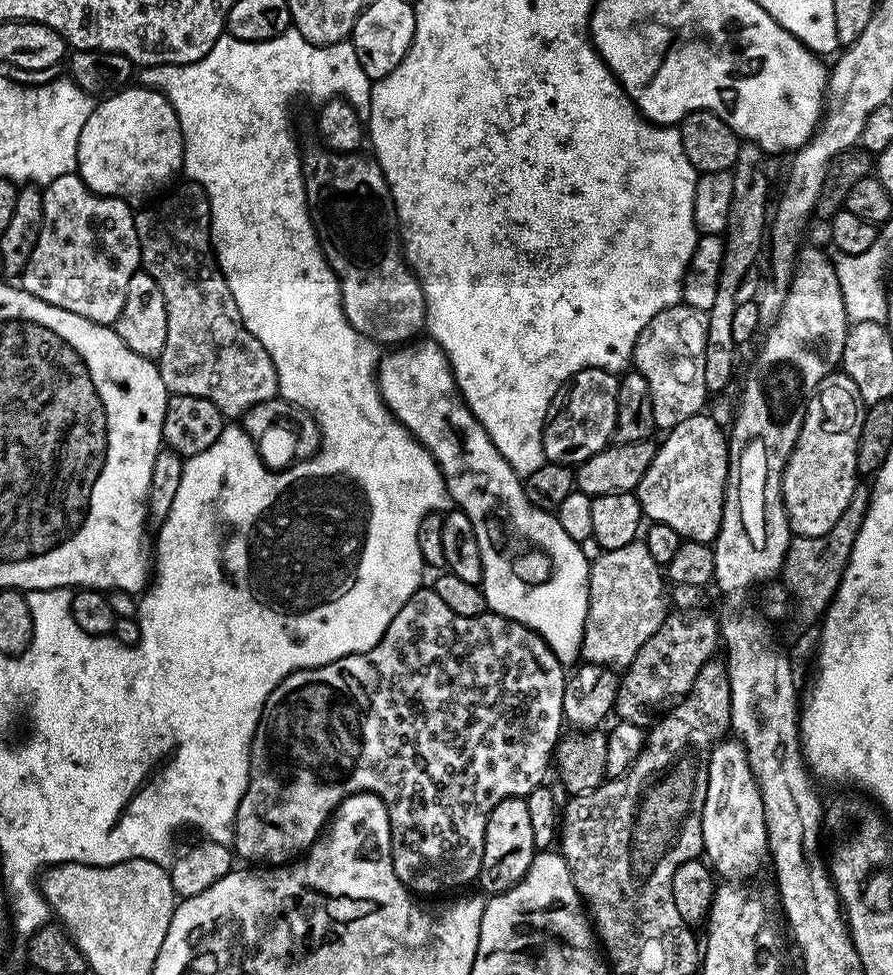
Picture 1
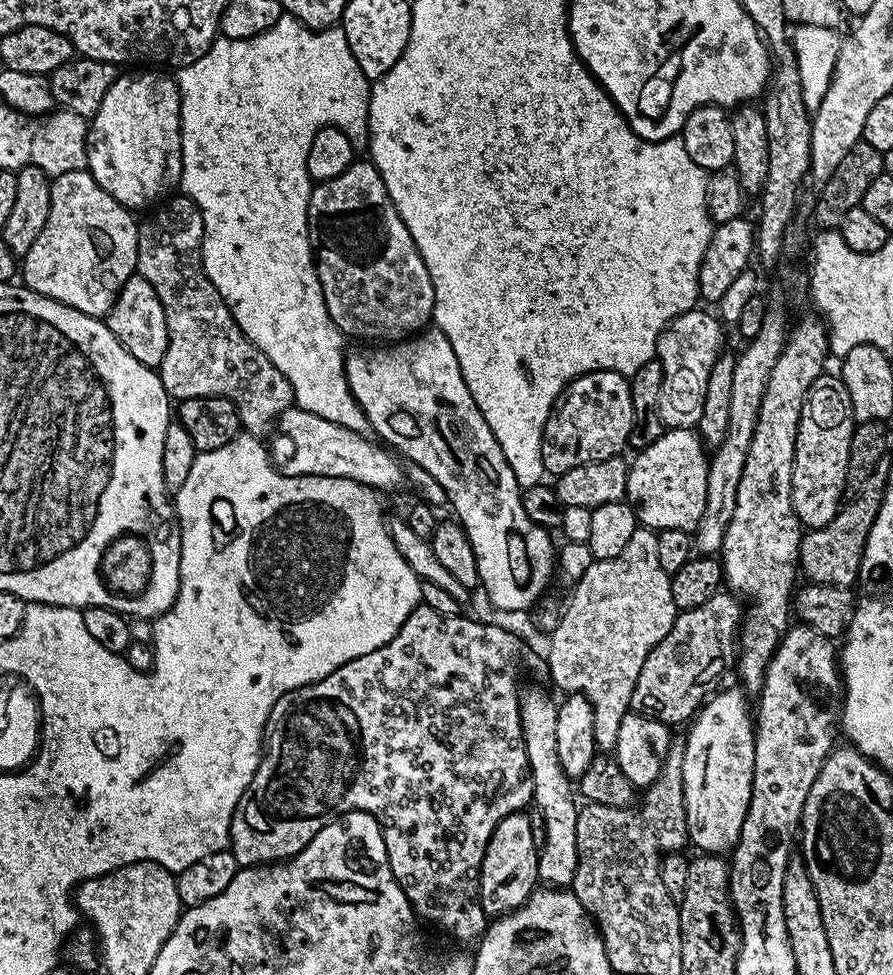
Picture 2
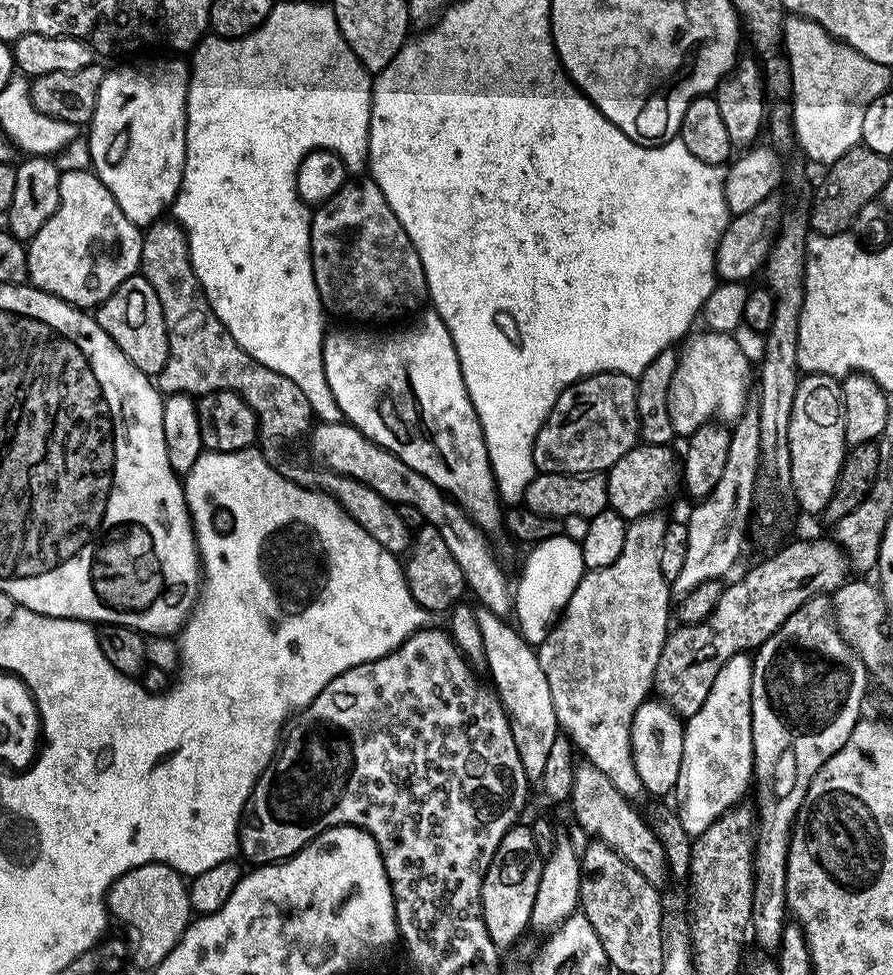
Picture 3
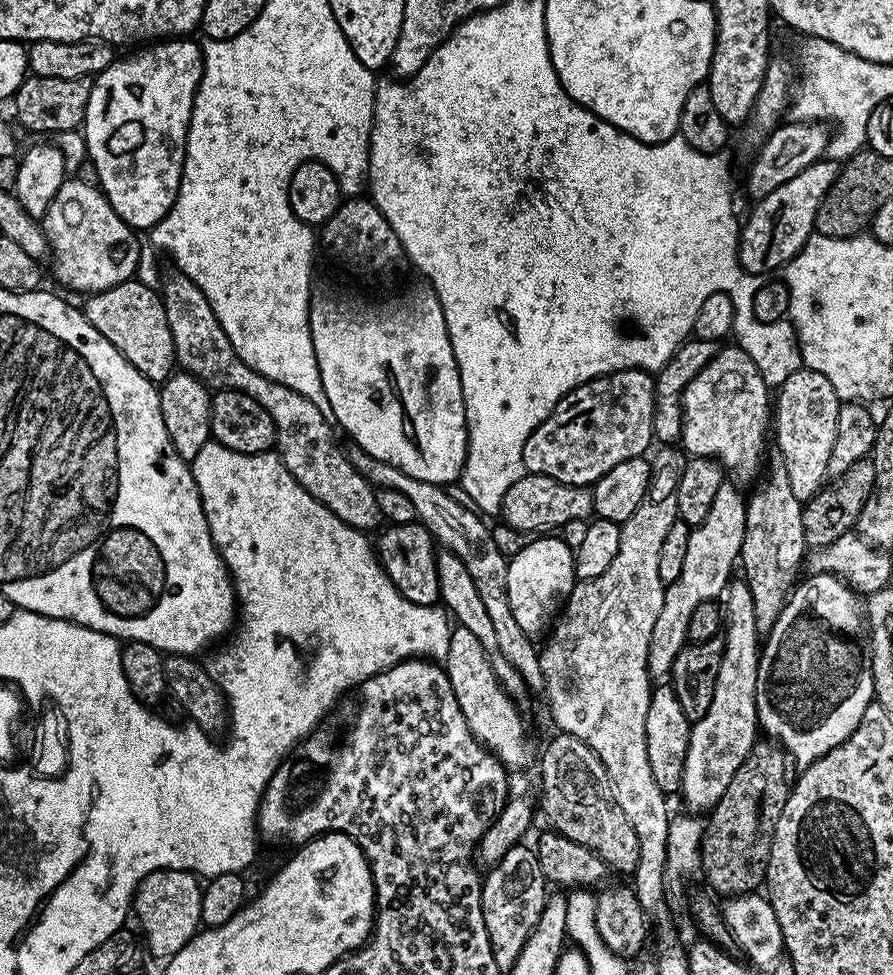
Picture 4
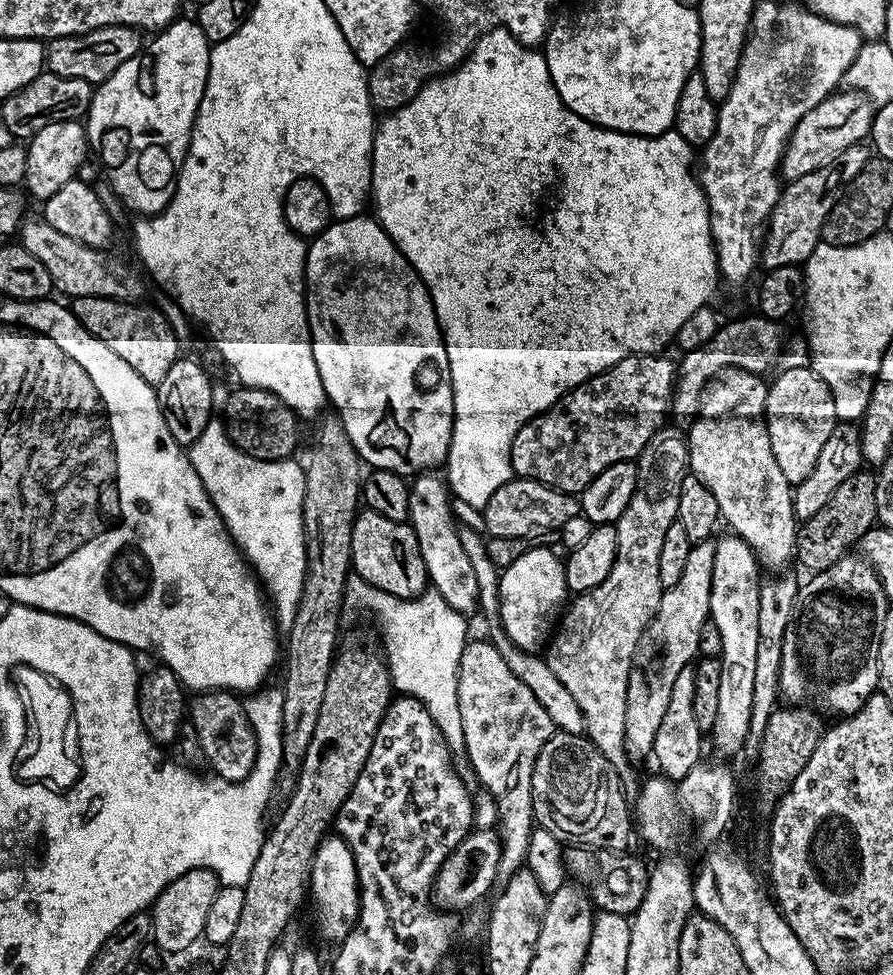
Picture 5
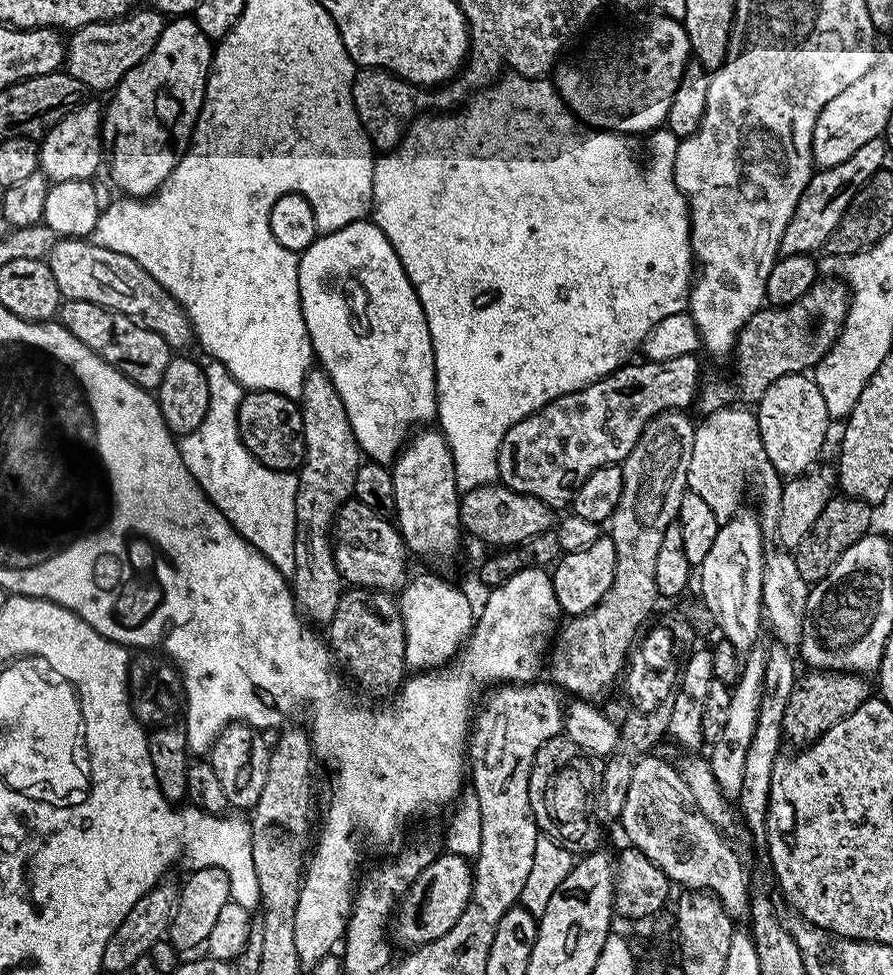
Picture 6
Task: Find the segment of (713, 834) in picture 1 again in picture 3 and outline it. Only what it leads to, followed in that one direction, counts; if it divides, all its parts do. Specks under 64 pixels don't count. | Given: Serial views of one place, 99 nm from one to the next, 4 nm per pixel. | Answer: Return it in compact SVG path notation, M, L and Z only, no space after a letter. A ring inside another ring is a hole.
M740 652L736 656L732 656L726 662L726 666L722 666L722 670L718 670L718 678L714 678L714 686L710 686L710 694L706 694L706 702L702 702L702 710L698 710L698 714L687 717L684 726L684 745L682 746L682 770L678 774L678 782L674 789L674 797L680 803L678 813L681 818L682 826L685 827L686 834L695 838L701 836L710 825L718 818L722 818L722 814L726 814L730 809L737 807L741 803L740 800L744 796L744 791L749 791L750 785L754 780L752 771L752 662L753 657L748 652Z

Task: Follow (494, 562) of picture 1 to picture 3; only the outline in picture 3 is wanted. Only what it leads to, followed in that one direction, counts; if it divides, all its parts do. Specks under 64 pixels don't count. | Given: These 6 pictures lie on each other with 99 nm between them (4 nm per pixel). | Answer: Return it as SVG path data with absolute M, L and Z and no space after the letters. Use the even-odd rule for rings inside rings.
M434 310L421 311L412 322L409 328L401 330L400 336L379 336L376 330L329 331L322 350L326 382L347 423L402 458L410 470L418 470L418 474L455 500L479 528L492 534L502 524L502 501L496 492L496 474L488 457L488 441L484 439L480 419L470 402L450 330L446 330L446 322L442 322Z

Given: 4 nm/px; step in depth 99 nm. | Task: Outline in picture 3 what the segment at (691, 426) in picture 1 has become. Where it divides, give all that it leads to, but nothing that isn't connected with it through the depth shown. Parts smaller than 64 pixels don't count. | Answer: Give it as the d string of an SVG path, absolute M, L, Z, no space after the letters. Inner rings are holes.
M640 442L631 448L614 466L609 468L608 478L608 508L617 512L629 522L653 515L656 508L671 494L682 480L682 472L678 467L678 456L672 453L668 446L650 446Z

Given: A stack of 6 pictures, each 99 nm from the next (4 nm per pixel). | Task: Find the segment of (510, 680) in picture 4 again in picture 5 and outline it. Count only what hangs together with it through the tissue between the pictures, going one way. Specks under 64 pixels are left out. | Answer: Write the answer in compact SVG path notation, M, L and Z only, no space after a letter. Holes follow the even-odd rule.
M420 474L411 481L408 493L410 514L407 523L412 525L421 546L429 585L436 587L437 594L444 599L441 600L443 607L453 608L465 618L471 617L471 612L475 613L480 607L478 578L474 574L474 566L470 566L470 558L466 558L466 550L462 550L460 528L452 517L453 501L447 483L441 477L439 480L436 474Z

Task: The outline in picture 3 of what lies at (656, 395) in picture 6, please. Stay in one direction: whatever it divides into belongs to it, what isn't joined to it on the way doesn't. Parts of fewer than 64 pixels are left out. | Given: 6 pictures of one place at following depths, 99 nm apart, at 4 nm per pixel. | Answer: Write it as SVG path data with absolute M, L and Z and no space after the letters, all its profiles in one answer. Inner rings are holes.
M599 372L580 379L561 394L550 410L542 430L538 430L534 442L534 462L540 472L567 472L570 476L583 476L585 472L607 473L609 468L635 448L640 440L638 422L638 394L636 381L626 374Z

